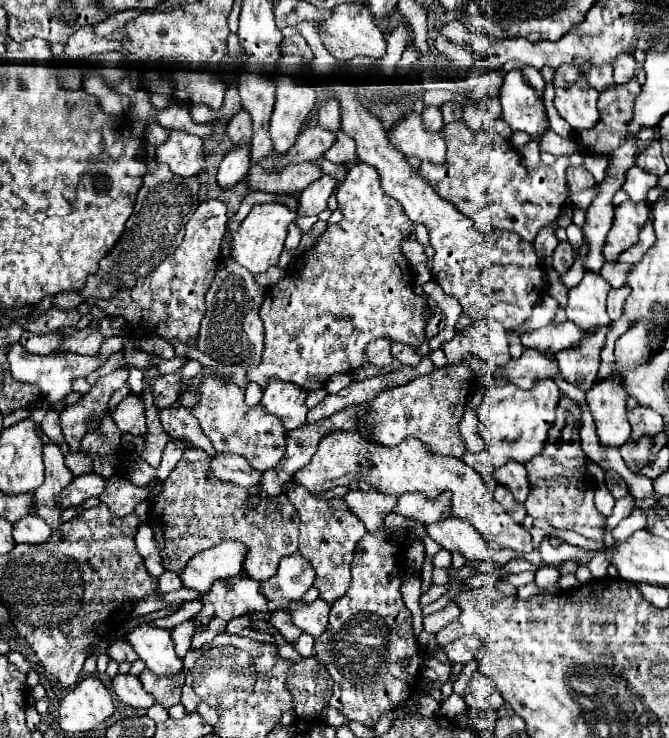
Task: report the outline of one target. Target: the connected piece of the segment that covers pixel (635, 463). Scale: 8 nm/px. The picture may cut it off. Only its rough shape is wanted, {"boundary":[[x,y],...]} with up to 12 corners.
{"boundary":[[652,438],[628,442],[624,460],[632,472],[650,462]]}

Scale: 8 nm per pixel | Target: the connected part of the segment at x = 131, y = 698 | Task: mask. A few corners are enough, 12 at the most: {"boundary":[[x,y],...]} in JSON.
{"boundary":[[118,674],[112,690],[132,708],[156,704],[140,680],[132,674]]}

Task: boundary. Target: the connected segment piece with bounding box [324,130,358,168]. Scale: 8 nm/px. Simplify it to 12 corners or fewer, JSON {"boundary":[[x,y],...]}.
{"boundary":[[340,130],[324,154],[334,164],[358,162],[354,140]]}

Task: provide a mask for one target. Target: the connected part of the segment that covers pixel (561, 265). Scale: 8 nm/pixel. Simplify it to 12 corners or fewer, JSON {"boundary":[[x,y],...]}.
{"boundary":[[560,242],[554,250],[554,270],[564,276],[572,264],[572,246]]}

